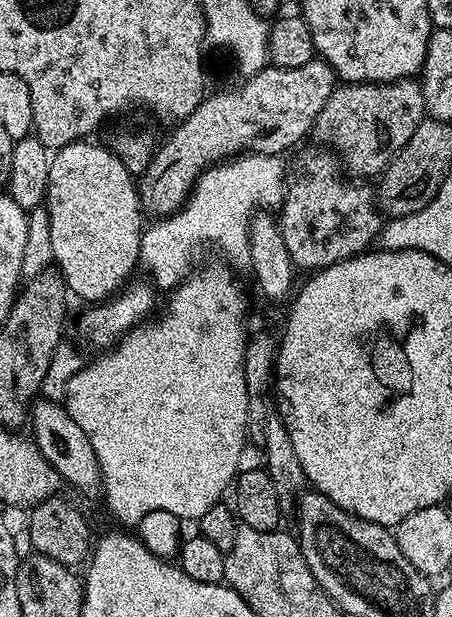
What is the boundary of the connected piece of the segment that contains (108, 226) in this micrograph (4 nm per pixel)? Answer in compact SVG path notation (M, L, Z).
M80 140L51 154L51 167L49 168L49 184L47 185L45 205L49 212L49 232L53 240L54 265L57 267L59 273L62 274L63 283L67 285L68 291L74 297L76 294L77 297L84 298L84 303L98 304L110 299L128 281L126 278L134 270L137 270L139 266L139 253L141 252L141 238L145 229L145 223L143 223L145 214L136 179L127 171L125 164L106 145L98 146L97 143L91 141L95 140Z

